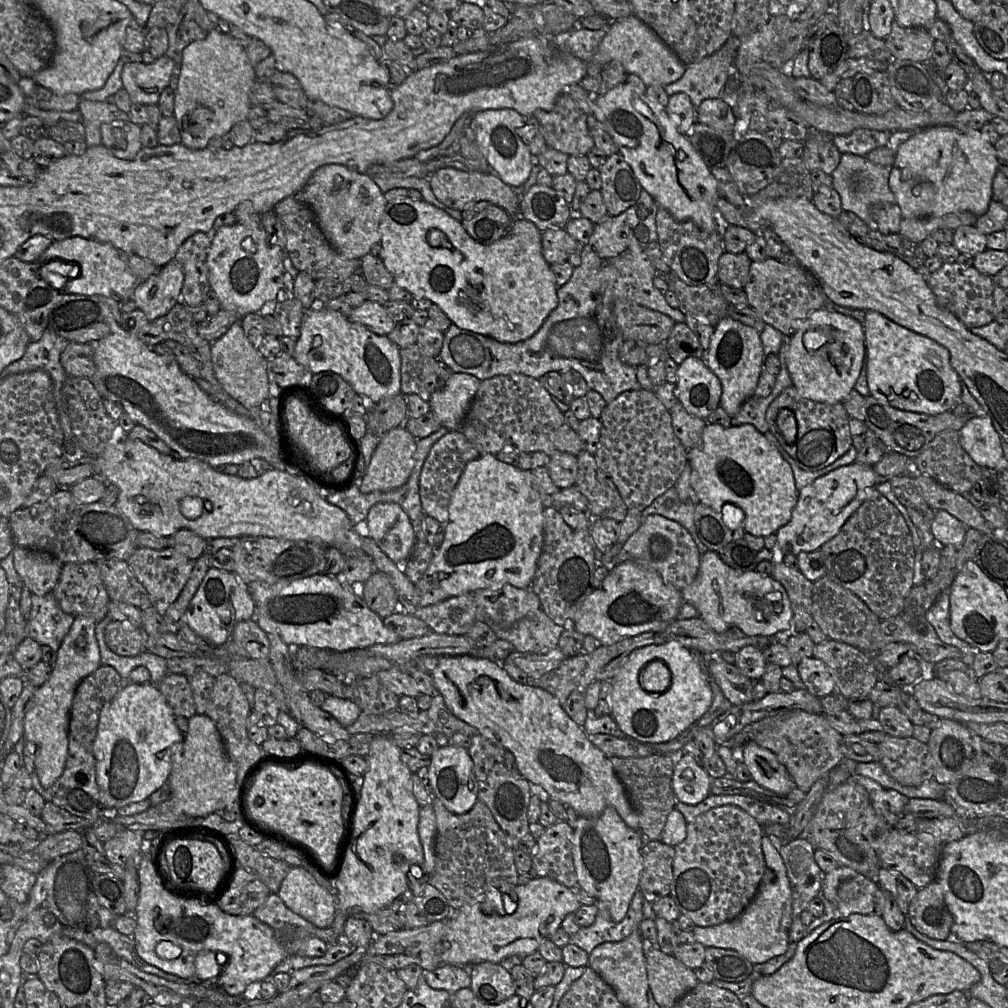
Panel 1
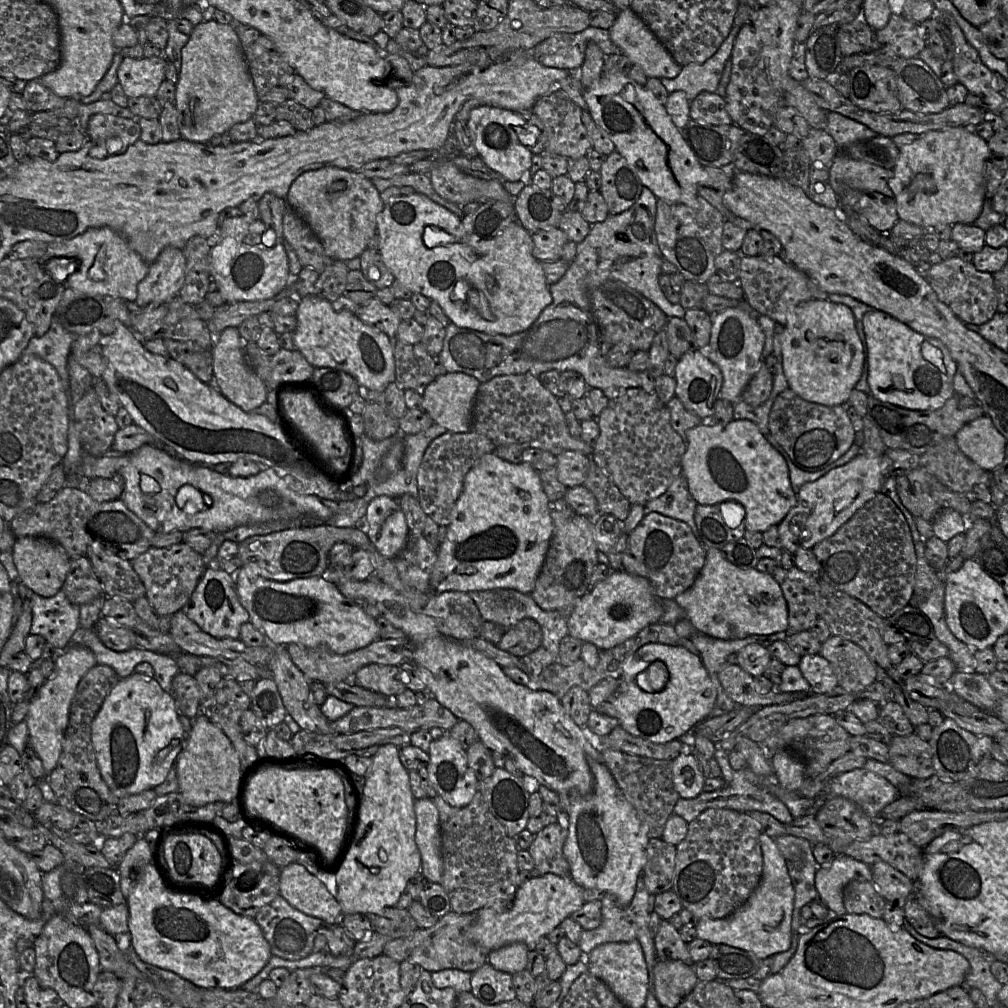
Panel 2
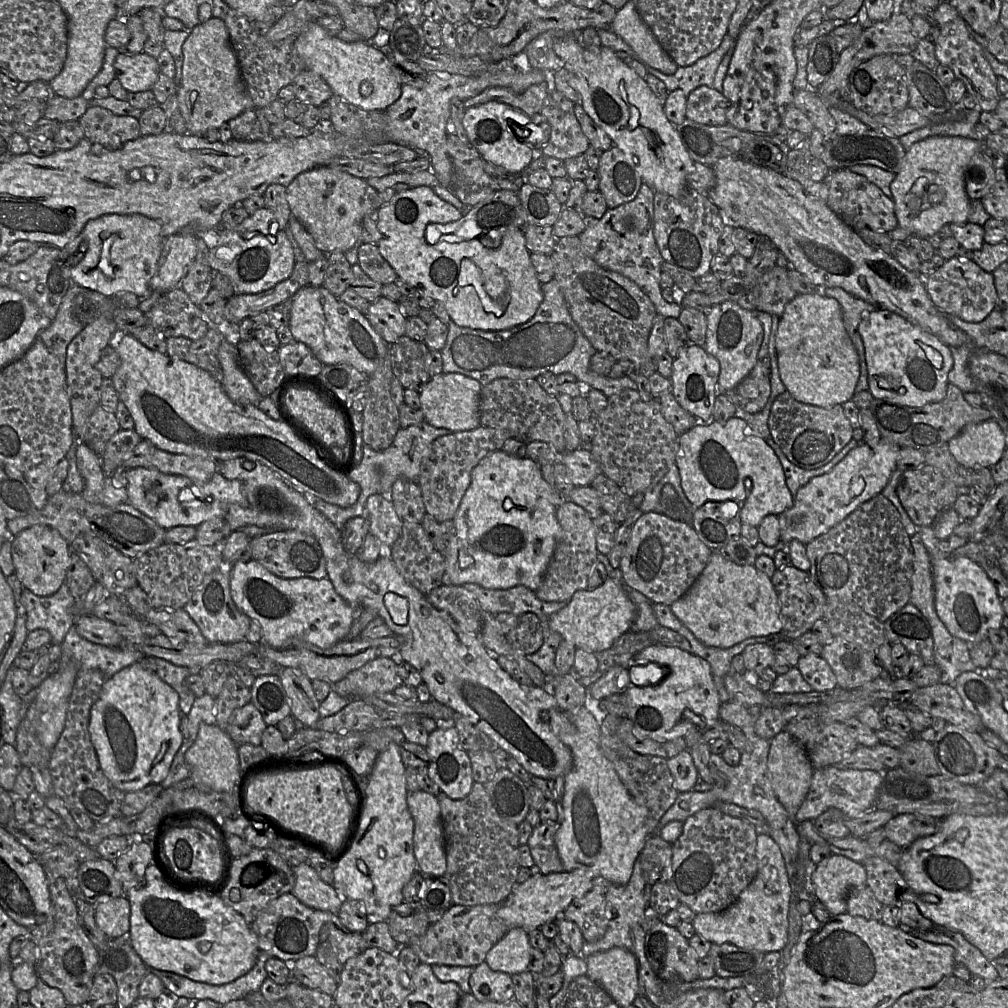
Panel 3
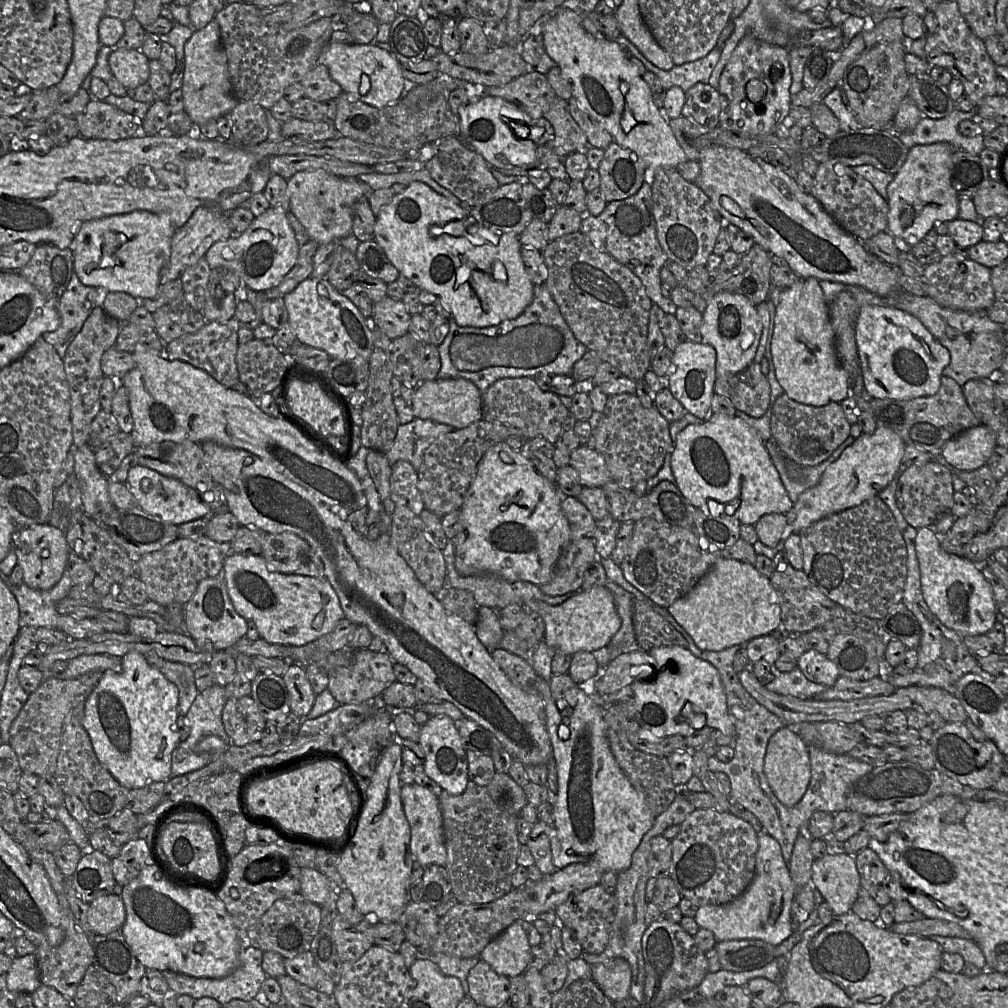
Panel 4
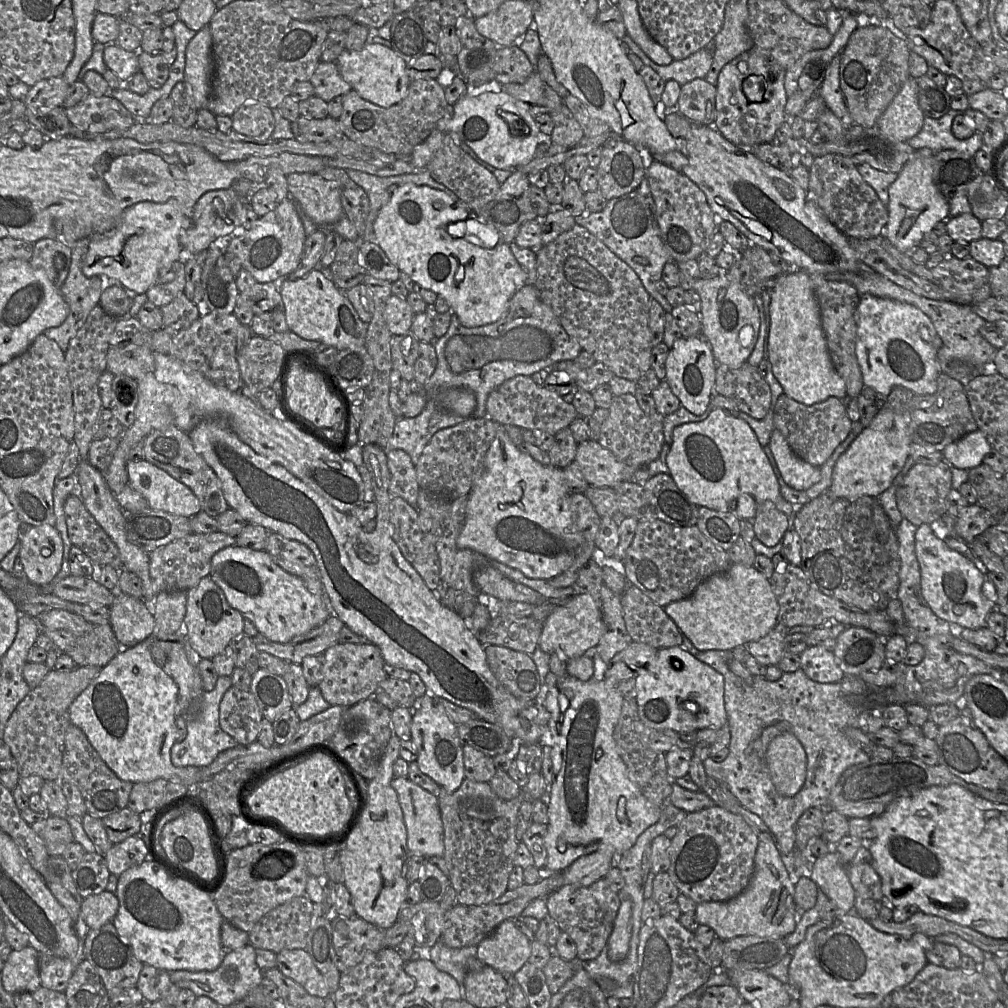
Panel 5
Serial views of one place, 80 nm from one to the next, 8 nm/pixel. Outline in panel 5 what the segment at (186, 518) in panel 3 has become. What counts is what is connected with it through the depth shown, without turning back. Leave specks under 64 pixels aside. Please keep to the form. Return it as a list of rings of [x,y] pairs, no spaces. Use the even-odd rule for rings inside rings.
[[[145,459],[128,462],[127,474],[129,486],[144,496],[150,509],[188,518],[202,511],[191,489]]]

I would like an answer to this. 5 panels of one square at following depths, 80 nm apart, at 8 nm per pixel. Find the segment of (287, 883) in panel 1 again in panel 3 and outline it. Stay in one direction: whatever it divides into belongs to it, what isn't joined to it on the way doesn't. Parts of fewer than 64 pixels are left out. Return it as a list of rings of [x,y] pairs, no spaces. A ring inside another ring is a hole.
[[[308,863],[293,868],[294,886],[291,893],[304,905],[338,914],[344,901],[334,886],[324,882]]]

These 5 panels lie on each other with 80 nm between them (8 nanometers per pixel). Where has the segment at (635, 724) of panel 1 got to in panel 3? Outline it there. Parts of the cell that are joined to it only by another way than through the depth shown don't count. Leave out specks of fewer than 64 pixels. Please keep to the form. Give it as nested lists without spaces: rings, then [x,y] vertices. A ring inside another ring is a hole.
[[[651,644],[636,654],[634,660],[637,663],[634,667],[644,666],[652,662],[662,666],[666,671],[666,675],[660,683],[645,686],[630,684],[624,693],[627,705],[627,718],[633,722],[637,733],[657,742],[685,738],[695,726],[683,716],[684,711],[687,709],[703,718],[706,725],[715,725],[717,722],[722,721],[719,715],[721,705],[719,694],[713,681],[711,666],[705,659],[678,647]]]

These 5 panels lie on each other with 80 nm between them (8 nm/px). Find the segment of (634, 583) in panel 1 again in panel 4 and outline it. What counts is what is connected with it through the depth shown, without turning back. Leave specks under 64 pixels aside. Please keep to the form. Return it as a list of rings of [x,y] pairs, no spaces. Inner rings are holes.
[[[605,585],[580,590],[561,605],[552,606],[544,601],[530,600],[524,603],[524,608],[538,613],[544,620],[544,642],[549,647],[570,655],[607,647],[621,626],[613,595]]]

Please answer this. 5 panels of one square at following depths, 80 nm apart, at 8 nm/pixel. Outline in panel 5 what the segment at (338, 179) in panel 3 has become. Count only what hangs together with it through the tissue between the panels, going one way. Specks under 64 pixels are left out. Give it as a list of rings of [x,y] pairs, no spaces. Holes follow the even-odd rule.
[[[292,173],[286,176],[289,197],[317,225],[331,225],[345,214],[341,188],[314,173]]]

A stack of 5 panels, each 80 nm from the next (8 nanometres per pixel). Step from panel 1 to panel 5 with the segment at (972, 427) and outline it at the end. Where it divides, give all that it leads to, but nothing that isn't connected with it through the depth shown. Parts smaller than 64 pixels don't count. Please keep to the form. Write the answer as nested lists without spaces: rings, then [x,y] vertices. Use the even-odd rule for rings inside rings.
[[[977,429],[950,443],[941,452],[951,466],[970,470],[982,464],[991,449],[984,432]]]

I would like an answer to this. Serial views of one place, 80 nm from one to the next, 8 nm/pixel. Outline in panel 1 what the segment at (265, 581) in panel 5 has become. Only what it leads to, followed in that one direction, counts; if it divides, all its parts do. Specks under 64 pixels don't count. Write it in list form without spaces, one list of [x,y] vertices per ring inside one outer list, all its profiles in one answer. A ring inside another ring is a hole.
[[[315,574],[287,583],[274,585],[261,581],[248,584],[248,590],[254,600],[253,620],[267,634],[278,635],[291,647],[308,646],[336,652],[347,652],[354,649],[367,648],[376,644],[395,644],[401,639],[388,629],[383,619],[374,613],[363,599],[364,584],[354,582],[353,591],[347,590],[342,579],[328,574]]]

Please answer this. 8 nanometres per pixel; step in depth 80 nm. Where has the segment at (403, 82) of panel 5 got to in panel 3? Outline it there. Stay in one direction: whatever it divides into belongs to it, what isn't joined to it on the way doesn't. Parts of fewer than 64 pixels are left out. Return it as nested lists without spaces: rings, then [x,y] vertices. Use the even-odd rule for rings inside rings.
[[[311,21],[295,38],[294,46],[305,70],[313,71],[321,76],[334,95],[341,96],[363,110],[385,111],[401,96],[403,84],[395,75],[389,58],[379,47],[371,43],[345,42],[337,36],[330,35],[316,21]],[[363,82],[369,82],[373,86],[372,93],[367,97],[360,93]]]

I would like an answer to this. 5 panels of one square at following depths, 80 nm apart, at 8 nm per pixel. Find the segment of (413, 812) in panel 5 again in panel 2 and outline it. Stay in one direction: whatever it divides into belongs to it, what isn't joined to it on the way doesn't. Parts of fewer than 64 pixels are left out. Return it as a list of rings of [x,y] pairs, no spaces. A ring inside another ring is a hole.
[[[430,798],[415,799],[415,841],[421,855],[421,873],[427,881],[440,883],[443,874],[442,840],[438,809]]]

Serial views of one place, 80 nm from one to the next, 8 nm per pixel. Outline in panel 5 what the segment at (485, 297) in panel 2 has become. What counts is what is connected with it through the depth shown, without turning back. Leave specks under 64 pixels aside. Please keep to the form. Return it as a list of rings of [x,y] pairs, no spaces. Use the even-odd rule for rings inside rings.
[[[408,183],[391,195],[389,202],[379,211],[374,222],[375,242],[390,261],[425,289],[444,297],[465,327],[479,327],[498,321],[506,312],[514,294],[527,285],[527,274],[510,249],[510,244],[497,244],[486,248],[472,241],[468,233],[470,209],[464,209],[446,193],[438,189]]]

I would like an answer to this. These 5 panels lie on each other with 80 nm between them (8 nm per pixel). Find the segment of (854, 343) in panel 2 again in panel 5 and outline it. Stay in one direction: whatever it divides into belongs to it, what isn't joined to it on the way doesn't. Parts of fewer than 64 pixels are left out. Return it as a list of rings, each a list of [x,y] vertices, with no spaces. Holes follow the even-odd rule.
[[[788,266],[788,272],[770,290],[770,296],[767,352],[773,374],[784,394],[805,405],[829,397],[843,399],[847,395],[846,384],[832,363],[809,274]]]

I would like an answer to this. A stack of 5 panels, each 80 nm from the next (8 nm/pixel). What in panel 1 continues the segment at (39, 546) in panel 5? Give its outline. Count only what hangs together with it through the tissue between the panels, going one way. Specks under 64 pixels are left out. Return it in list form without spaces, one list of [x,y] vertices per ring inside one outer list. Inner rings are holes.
[[[15,546],[14,567],[32,594],[46,595],[57,585],[63,564],[53,555]]]

